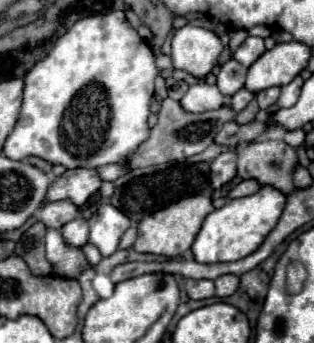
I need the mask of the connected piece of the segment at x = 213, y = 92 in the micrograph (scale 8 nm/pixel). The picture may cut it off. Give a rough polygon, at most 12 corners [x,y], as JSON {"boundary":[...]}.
{"boundary":[[194,84],[180,100],[188,112],[216,110],[226,102],[216,84]]}

